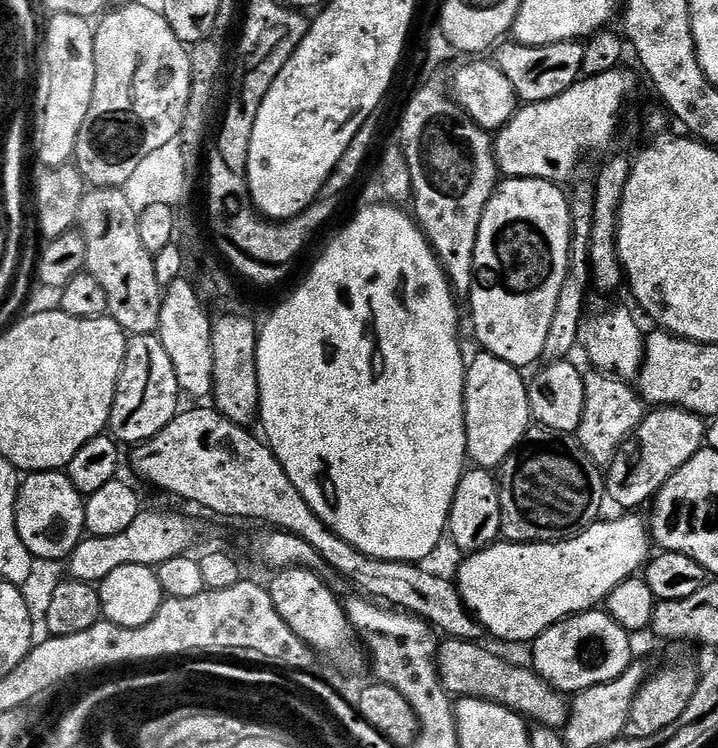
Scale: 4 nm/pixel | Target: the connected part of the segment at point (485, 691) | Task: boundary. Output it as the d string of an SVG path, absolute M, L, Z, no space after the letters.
M445 639L436 649L436 666L440 669L440 679L444 685L444 691L452 698L478 698L479 700L489 700L495 704L506 706L512 712L523 716L525 720L536 726L545 728L563 729L568 720L569 701L565 693L559 692L557 688L552 688L546 681L538 675L531 667L519 668L516 664L511 664L508 660L503 660L500 656L495 656L488 648L483 648L483 643L471 640Z

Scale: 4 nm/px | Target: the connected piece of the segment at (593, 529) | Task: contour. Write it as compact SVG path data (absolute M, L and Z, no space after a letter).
M620 514L617 520L600 520L591 524L567 538L534 544L497 542L461 559L464 561L460 564L460 573L454 576L454 583L460 589L464 604L489 637L497 636L512 644L534 641L547 628L570 616L599 609L619 584L633 579L648 563L650 529L643 515Z

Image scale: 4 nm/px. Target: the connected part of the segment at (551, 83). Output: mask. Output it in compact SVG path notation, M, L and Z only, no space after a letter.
M575 40L547 44L546 46L526 46L515 42L504 42L495 49L494 63L510 78L510 86L525 101L549 100L562 94L582 76L583 43Z

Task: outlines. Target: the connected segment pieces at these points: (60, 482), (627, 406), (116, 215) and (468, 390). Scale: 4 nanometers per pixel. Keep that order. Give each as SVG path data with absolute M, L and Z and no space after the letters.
M63 471L34 472L21 479L16 494L16 525L18 538L37 561L67 561L69 554L85 539L85 497L70 482Z
M595 370L587 371L584 375L583 400L583 419L574 433L575 441L598 466L606 466L617 449L644 420L646 406L627 381Z
M95 188L85 191L78 206L78 231L86 244L86 270L98 278L106 290L107 315L122 326L129 337L151 336L160 331L164 293L154 278L154 256L138 238L138 213L126 202L120 188Z
M480 350L477 356L467 361L464 373L464 425L466 426L466 442L468 443L468 460L475 467L489 470L499 469L504 459L516 451L529 435L528 424L533 423L530 402L528 401L528 385L523 371L510 362L502 362L494 354Z

